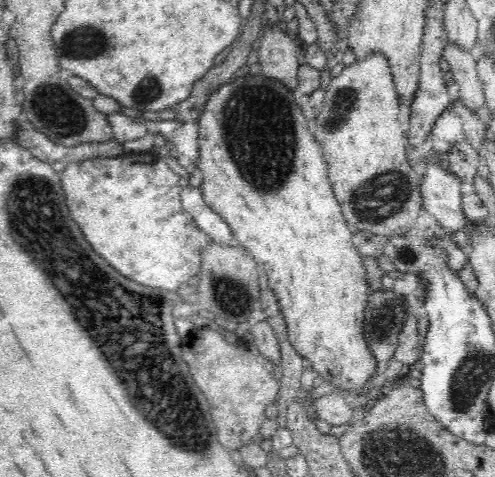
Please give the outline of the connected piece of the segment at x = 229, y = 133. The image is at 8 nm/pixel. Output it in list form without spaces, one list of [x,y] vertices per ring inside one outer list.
[[[250,74],[242,75],[242,78],[238,78],[236,82],[231,80],[228,84],[221,86],[216,92],[212,93],[212,97],[205,104],[205,109],[196,120],[199,123],[199,157],[195,166],[204,174],[200,188],[203,190],[206,204],[217,215],[220,215],[224,222],[228,223],[238,244],[244,246],[256,262],[264,264],[270,288],[276,295],[281,314],[284,315],[288,342],[300,353],[306,363],[310,363],[314,367],[318,374],[318,381],[330,382],[338,388],[336,394],[341,394],[351,401],[357,399],[359,394],[364,394],[374,388],[371,384],[371,378],[375,378],[376,368],[381,364],[372,354],[371,348],[365,340],[364,321],[365,306],[370,293],[369,280],[366,269],[363,267],[364,258],[352,243],[354,233],[348,226],[342,214],[340,203],[338,203],[338,199],[333,193],[322,147],[316,142],[315,135],[310,131],[308,132],[306,117],[300,105],[295,101],[293,93],[280,82],[259,74],[253,76],[250,76]]]

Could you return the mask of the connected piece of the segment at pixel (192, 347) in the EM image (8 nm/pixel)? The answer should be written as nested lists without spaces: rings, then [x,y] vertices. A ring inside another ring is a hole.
[[[194,327],[181,342],[184,362],[188,362],[196,384],[208,398],[220,442],[235,454],[239,448],[252,443],[265,419],[264,410],[277,401],[277,369],[258,348],[246,344],[233,347],[226,337],[212,328]]]

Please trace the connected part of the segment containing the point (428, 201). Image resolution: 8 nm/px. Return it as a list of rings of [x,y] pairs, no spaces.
[[[427,157],[428,166],[424,182],[421,182],[421,196],[425,208],[444,230],[468,232],[473,226],[463,212],[461,181],[449,170],[436,163],[434,157]]]

